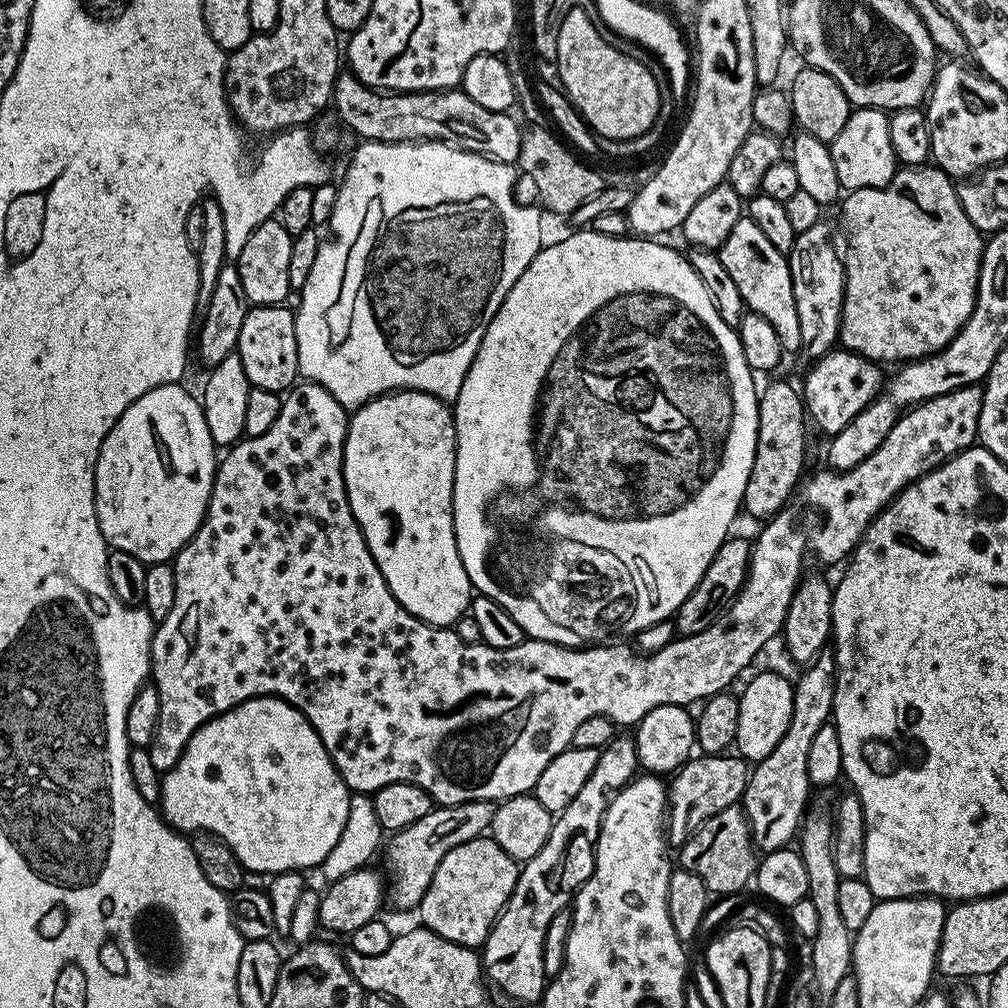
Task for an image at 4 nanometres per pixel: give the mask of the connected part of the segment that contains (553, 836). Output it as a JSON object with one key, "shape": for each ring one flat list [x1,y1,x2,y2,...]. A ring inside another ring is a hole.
{"shape":[[617,735,602,749,598,766,594,766,594,774,586,778,586,786,578,790,578,798,553,819,546,846,521,867,518,882,482,945,485,977,491,983,493,980,510,999,536,1005,543,1001,546,987,544,939,550,922,573,903,580,887,590,878,596,865,596,843,608,804,637,772,635,739]]}

